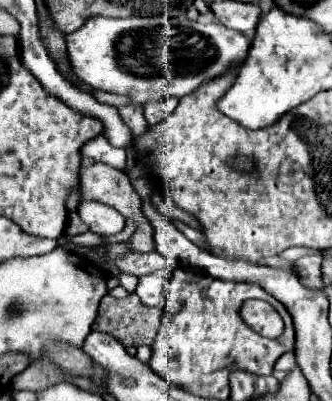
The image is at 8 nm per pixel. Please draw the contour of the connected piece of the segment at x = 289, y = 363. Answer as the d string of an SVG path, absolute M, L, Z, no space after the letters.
M293 352L282 355L274 365L274 369L278 371L289 371L296 366L295 355Z

